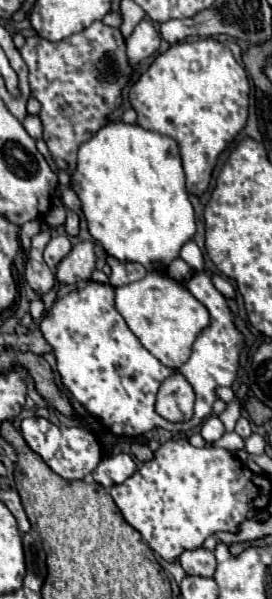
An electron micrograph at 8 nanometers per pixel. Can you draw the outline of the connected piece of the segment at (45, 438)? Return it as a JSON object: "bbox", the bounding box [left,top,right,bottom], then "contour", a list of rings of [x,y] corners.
{"bbox":[21,417,101,481],"contour":[[[31,417],[31,419],[21,421],[21,435],[23,435],[25,443],[51,467],[51,471],[55,471],[59,477],[69,479],[69,481],[89,477],[91,471],[101,461],[99,439],[95,433],[91,433],[85,427],[59,429],[57,425],[53,425],[51,421],[47,421],[43,417]]]}

